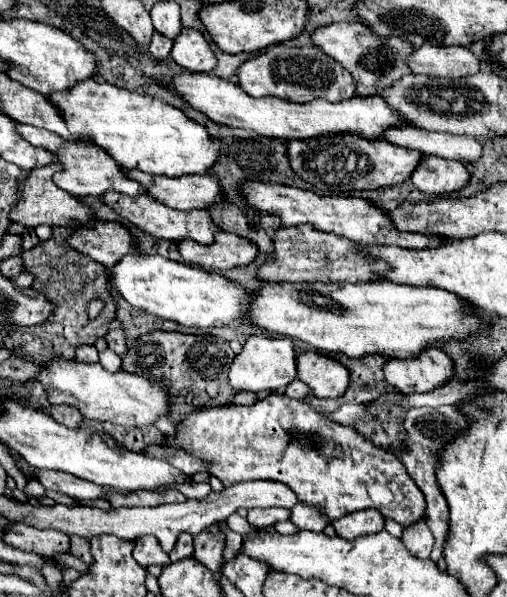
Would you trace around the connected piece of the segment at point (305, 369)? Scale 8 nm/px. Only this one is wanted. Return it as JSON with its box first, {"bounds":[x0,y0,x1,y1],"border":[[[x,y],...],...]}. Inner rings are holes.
{"bounds":[298,352,350,398],"border":[[[322,352],[298,354],[298,378],[310,386],[314,396],[338,398],[348,390],[350,370]]]}

